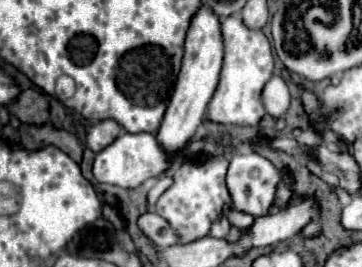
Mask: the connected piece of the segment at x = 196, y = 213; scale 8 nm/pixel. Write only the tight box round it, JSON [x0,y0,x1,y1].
[156,154,232,242]

